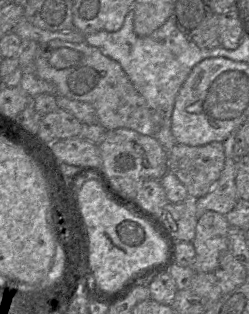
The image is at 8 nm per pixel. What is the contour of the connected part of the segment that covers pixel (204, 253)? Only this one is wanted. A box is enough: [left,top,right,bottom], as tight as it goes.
[192,211,229,273]

